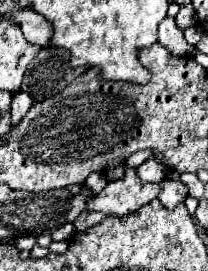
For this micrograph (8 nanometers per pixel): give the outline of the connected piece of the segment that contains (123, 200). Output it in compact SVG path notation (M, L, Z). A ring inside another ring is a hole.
M133 168L125 170L127 170L125 178L107 182L101 194L87 200L85 210L101 212L107 216L127 216L159 196L161 192L159 184L145 184L137 178Z

